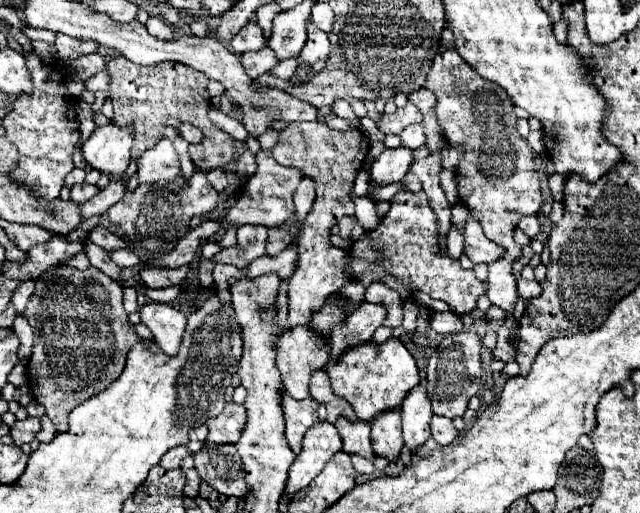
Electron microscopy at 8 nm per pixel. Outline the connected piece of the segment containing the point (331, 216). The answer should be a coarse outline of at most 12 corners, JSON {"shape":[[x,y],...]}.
{"shape":[[294,122],[272,148],[316,182],[288,280],[288,328],[350,282],[330,228],[354,214],[350,190],[368,138]]}

